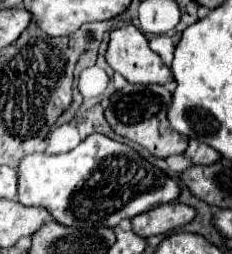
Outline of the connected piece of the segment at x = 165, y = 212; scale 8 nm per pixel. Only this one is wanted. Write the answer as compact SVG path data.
M171 202L171 204L161 204L145 214L137 214L137 218L131 218L131 226L137 236L149 238L177 230L187 222L191 222L193 218L195 218L195 210L191 206Z

